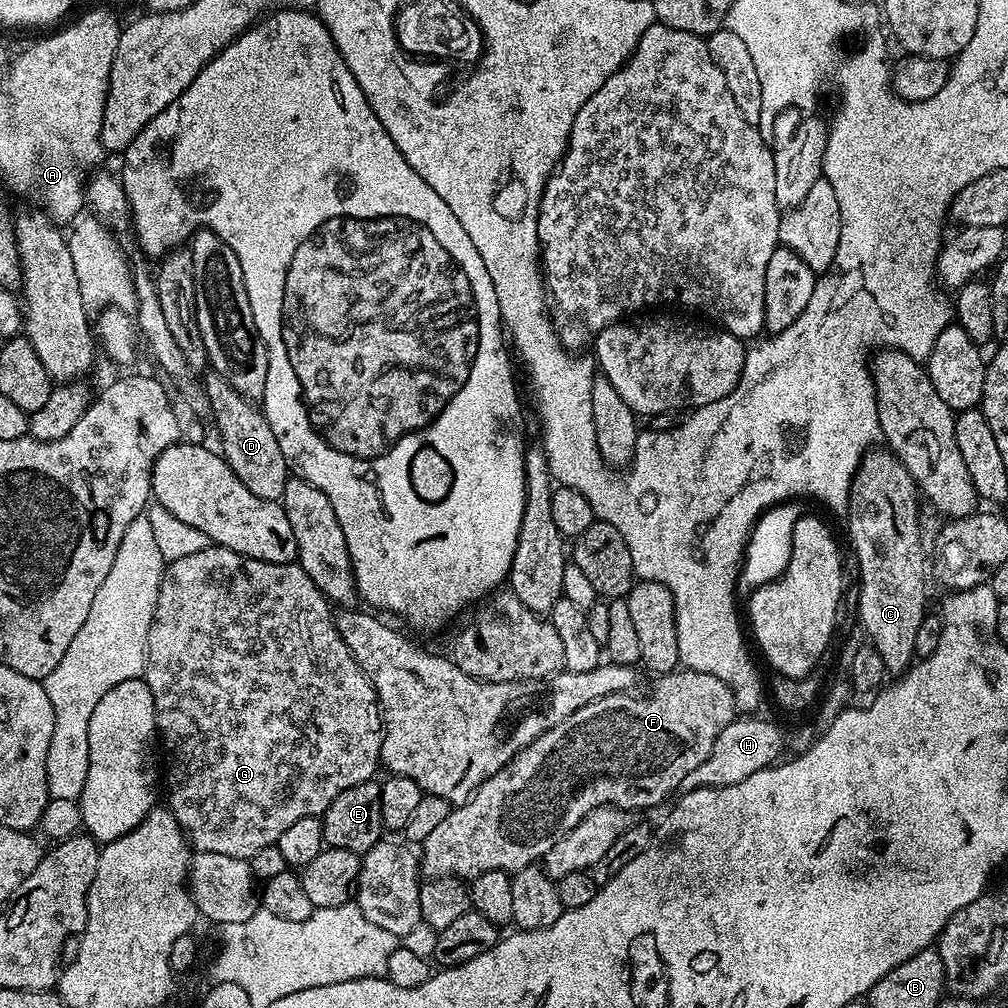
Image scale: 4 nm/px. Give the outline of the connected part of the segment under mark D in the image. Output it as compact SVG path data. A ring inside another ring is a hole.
M209 371L204 378L202 389L209 400L209 413L220 427L218 448L222 453L223 463L234 470L234 474L242 482L242 486L250 490L250 494L280 502L290 477L290 465L282 454L282 446L278 446L278 438L274 438L274 430L270 430L270 422L263 411L253 401L238 394L238 390L234 390L234 386L226 382L226 378L214 371Z

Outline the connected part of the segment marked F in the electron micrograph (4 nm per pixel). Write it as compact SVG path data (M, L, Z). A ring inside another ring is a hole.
M677 670L657 675L655 680L656 685L653 686L649 696L634 696L635 694L629 694L627 691L620 691L610 693L606 697L598 698L596 702L590 702L576 709L564 721L541 732L540 736L517 753L508 765L497 770L493 776L485 778L479 788L472 793L472 797L465 804L453 807L441 825L429 835L428 839L422 842L422 850L420 849L421 873L428 878L444 876L475 878L490 870L502 870L509 874L515 874L526 866L543 861L546 850L550 850L550 846L554 846L554 842L562 842L562 838L566 838L566 834L570 834L570 830L574 830L574 826L578 826L578 822L582 822L582 818L586 818L586 814L590 814L595 808L609 807L629 810L652 808L655 804L662 803L675 788L679 789L683 785L686 774L690 774L690 770L698 770L698 766L702 766L702 762L706 762L710 750L714 750L714 742L718 738L718 734L722 734L722 730L726 726L730 726L732 720L737 719L736 699L726 686L726 682L714 678L714 674L709 672Z

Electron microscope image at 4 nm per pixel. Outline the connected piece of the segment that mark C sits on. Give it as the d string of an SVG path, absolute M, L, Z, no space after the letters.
M876 446L865 452L856 467L848 491L848 536L856 551L856 564L860 567L860 624L869 636L871 647L878 650L885 669L899 678L914 663L914 638L926 614L924 608L924 540L920 537L920 508L916 505L918 489L906 466L887 447Z

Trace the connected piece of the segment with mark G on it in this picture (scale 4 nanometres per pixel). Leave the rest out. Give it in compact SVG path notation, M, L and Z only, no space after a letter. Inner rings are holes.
M209 546L198 551L196 554L189 554L184 558L171 561L165 567L164 577L158 590L158 602L154 610L154 618L150 622L150 630L148 631L148 649L144 655L144 674L142 678L150 686L150 694L154 694L154 710L156 711L158 736L162 741L163 751L164 748L168 751L168 801L166 801L166 804L180 824L184 835L188 837L191 847L196 852L230 854L230 858L251 861L252 856L258 854L258 850L266 850L266 846L276 844L278 838L282 838L283 832L292 823L298 822L298 818L323 817L324 811L330 806L330 802L334 802L334 798L338 798L338 794L342 794L342 790L350 790L350 786L358 786L377 775L375 772L376 768L379 769L381 767L380 751L382 750L382 738L384 737L384 720L380 717L380 701L376 699L374 686L368 681L366 674L358 666L354 654L350 654L346 642L342 642L337 621L334 619L334 612L332 616L331 610L333 611L330 607L329 599L320 592L318 586L311 580L310 575L306 574L306 570L300 568L300 565L296 562L291 564L262 562L258 558L243 556L229 548Z

